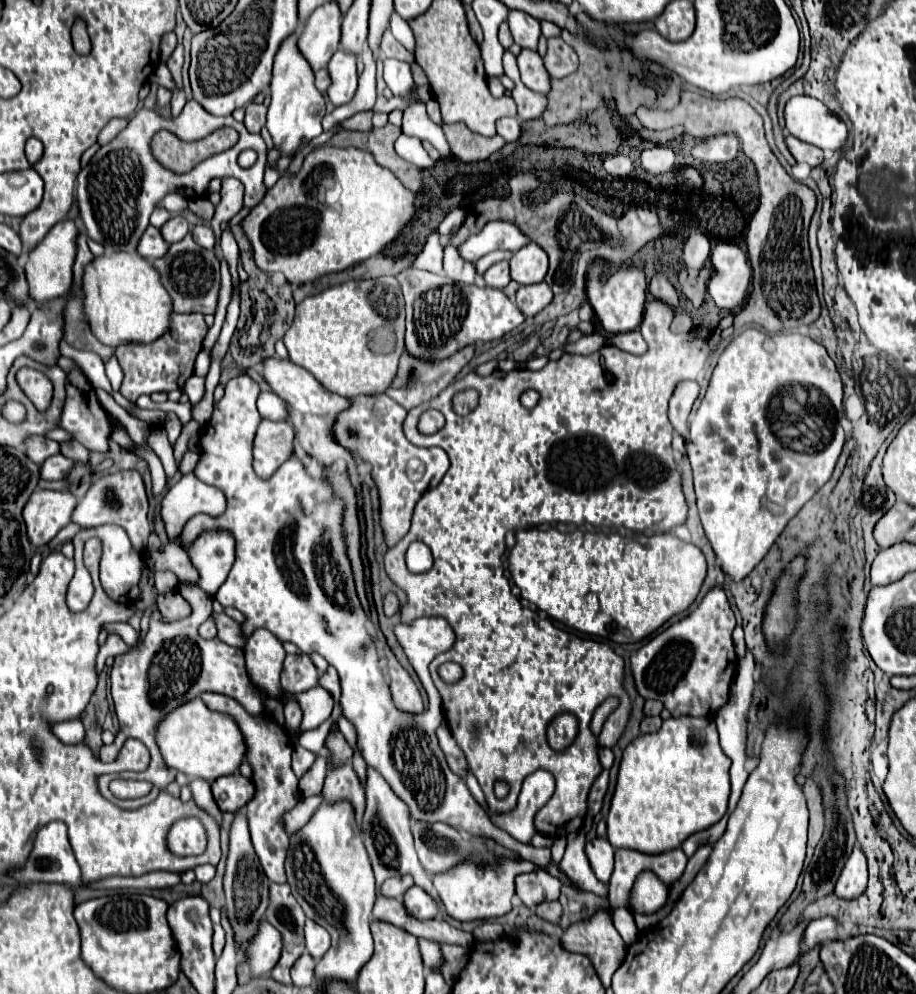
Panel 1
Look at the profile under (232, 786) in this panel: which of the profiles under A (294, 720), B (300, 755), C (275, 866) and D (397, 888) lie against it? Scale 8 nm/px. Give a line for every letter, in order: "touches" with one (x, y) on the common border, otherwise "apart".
A: apart
B: apart
C: touches (254, 790)
D: apart

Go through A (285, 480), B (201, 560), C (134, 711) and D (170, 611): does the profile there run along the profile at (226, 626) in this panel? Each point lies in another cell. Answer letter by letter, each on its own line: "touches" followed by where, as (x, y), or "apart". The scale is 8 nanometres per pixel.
A: touches (243, 636)
B: apart
C: touches (228, 644)
D: apart

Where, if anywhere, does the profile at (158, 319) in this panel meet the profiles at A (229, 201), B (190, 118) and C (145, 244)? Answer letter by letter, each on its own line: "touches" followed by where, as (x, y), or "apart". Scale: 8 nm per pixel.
A: apart
B: touches (119, 251)
C: touches (143, 257)

